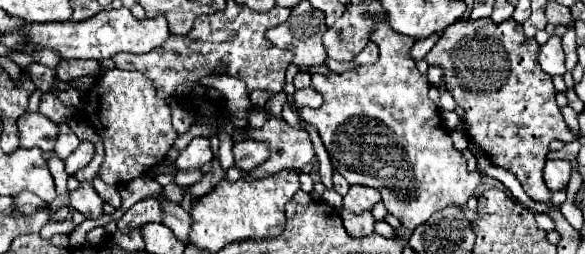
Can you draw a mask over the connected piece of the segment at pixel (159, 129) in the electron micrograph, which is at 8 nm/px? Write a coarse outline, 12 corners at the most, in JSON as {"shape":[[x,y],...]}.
{"shape":[[112,68],[82,114],[104,184],[164,162],[178,134],[152,80]]}

